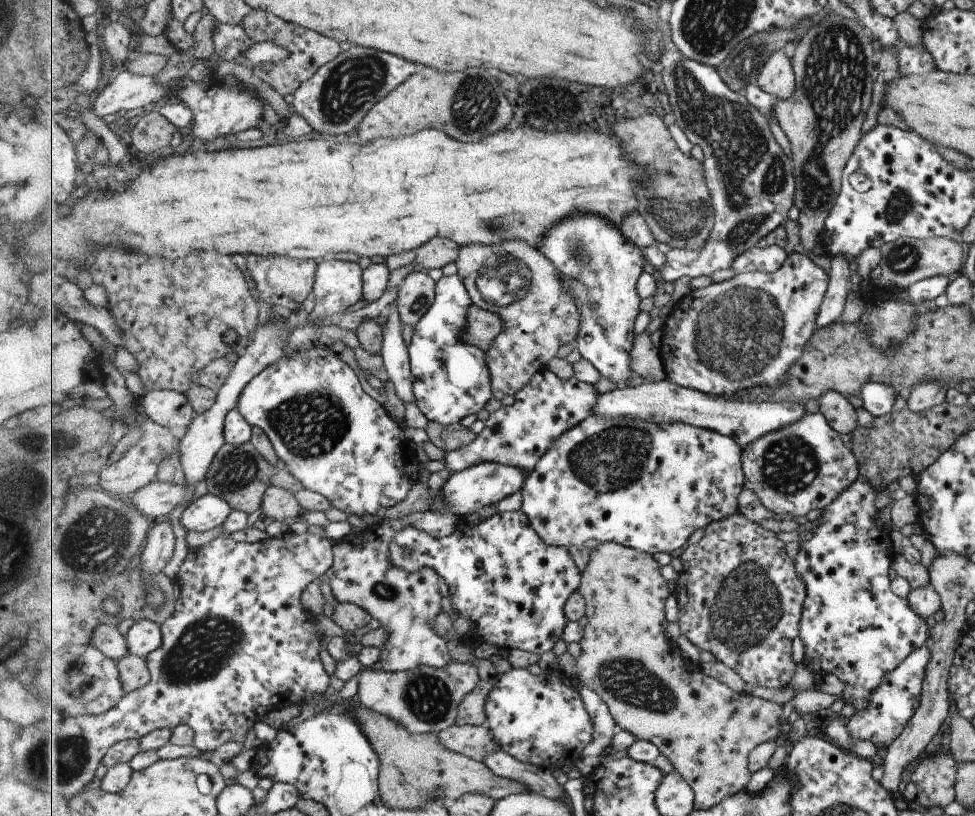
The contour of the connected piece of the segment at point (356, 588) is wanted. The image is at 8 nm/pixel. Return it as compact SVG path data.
M429 510L424 512L410 512L407 516L398 520L383 522L379 526L373 525L365 535L357 532L334 543L334 563L326 572L325 576L330 580L330 586L334 598L339 603L353 603L364 608L372 618L376 618L381 626L386 630L388 641L382 648L383 666L381 669L388 671L409 671L419 666L430 666L436 669L445 668L451 664L451 650L447 648L447 640L436 632L430 622L441 610L441 594L439 594L439 573L433 567L423 567L418 571L406 571L401 567L394 567L390 559L390 548L394 538L406 526L417 526L419 531L423 531L433 538L448 537L462 525L462 520L451 512L441 512Z

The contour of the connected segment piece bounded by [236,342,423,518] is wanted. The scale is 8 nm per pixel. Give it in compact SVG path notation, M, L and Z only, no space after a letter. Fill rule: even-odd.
M317 342L313 350L298 352L294 357L285 354L275 364L269 365L257 376L254 376L240 394L236 407L253 427L258 426L268 434L275 447L277 456L286 466L286 470L293 473L293 476L296 476L297 480L304 484L305 489L320 492L333 503L335 508L343 510L348 516L357 515L363 518L370 515L375 516L382 509L392 508L407 499L409 491L412 490L415 484L420 482L420 472L423 465L417 460L415 455L417 454L415 452L415 443L405 436L403 423L395 420L389 414L389 409L385 408L385 403L380 404L363 390L363 384L359 380L359 375L360 372L355 370L350 364L347 364L334 349Z

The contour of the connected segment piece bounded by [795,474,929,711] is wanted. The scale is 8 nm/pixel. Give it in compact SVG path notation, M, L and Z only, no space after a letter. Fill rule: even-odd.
M860 474L847 487L845 487L827 507L821 509L819 519L820 523L812 530L811 538L800 542L801 548L796 556L796 571L807 585L809 596L805 601L804 619L801 621L801 640L805 644L805 662L818 677L827 673L833 673L840 681L844 681L843 692L841 692L840 699L843 704L851 704L855 711L864 709L869 702L869 696L879 686L881 679L889 671L892 671L904 658L907 658L916 648L927 644L928 627L925 618L919 616L909 605L906 598L899 598L895 596L890 589L890 580L887 577L887 570L889 570L891 562L892 544L888 536L889 530L885 527L879 526L875 523L874 516L879 511L875 507L875 498L877 498L877 489Z

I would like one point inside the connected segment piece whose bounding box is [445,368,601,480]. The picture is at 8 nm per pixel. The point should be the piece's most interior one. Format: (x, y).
(519, 435)

